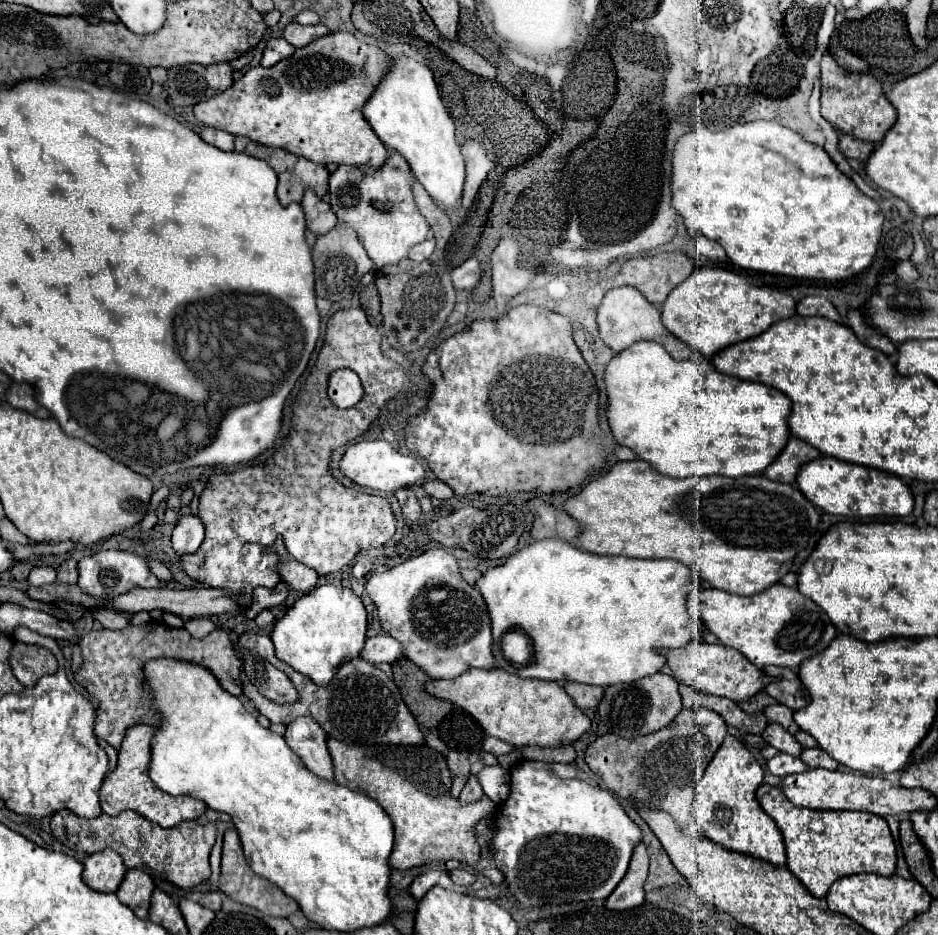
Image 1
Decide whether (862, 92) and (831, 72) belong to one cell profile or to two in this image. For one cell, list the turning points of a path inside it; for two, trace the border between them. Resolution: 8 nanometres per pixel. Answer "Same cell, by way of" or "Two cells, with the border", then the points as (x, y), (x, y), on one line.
Same cell, by way of (844, 85)

